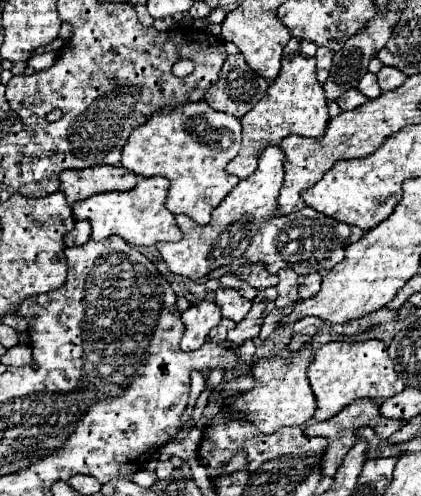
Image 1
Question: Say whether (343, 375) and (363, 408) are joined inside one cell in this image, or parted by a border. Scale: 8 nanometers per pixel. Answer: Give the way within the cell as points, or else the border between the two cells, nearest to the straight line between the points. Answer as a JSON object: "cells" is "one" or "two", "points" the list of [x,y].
{"cells":"two","points":[[313,421],[327,421],[340,413],[340,411],[343,411],[344,407],[361,398],[380,401]]}

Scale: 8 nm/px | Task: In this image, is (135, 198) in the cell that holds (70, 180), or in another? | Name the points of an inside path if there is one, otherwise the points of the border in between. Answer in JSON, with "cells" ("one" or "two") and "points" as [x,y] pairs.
{"cells":"two","points":[[71,204],[84,201],[84,199],[99,195],[100,193],[129,191],[136,187],[140,177]]}

